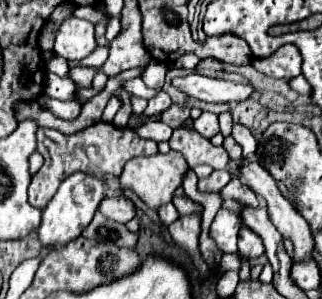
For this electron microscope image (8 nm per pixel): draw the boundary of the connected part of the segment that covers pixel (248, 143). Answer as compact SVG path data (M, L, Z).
M234 124L232 128L232 138L244 148L244 154L254 154L256 152L256 140L252 136L252 132L242 126L242 124Z

